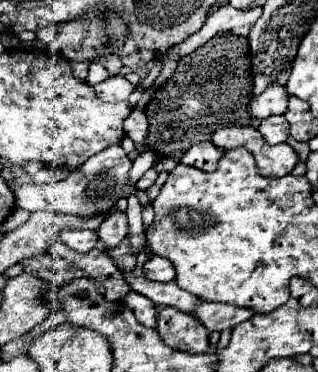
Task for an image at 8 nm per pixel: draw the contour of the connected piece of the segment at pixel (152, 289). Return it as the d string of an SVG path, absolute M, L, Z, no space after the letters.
M122 271L122 273L124 273L124 279L132 291L148 297L156 305L170 305L184 313L192 313L192 309L198 303L202 303L198 297L192 297L188 291L180 289L174 281L172 283L156 283L156 281L152 283L146 277L136 277L130 271Z

